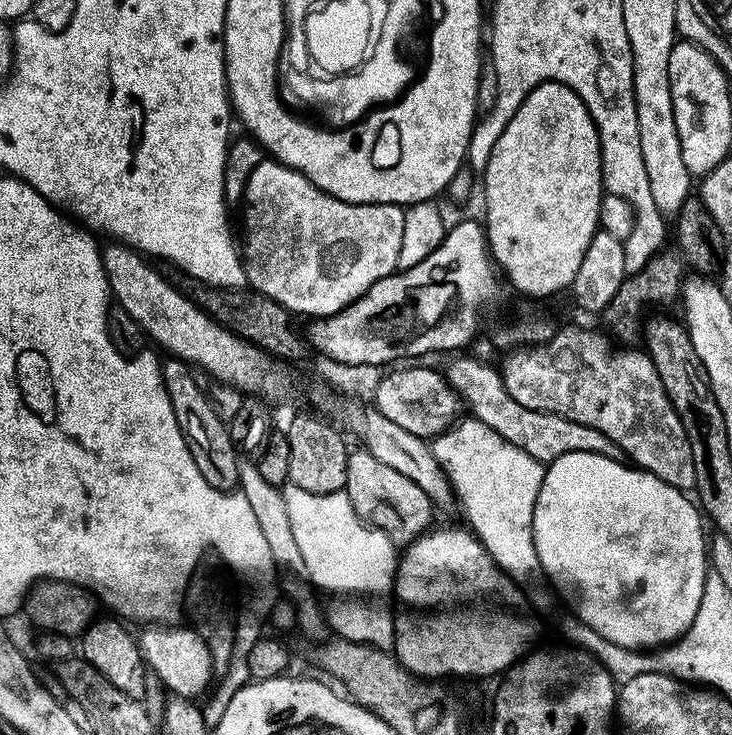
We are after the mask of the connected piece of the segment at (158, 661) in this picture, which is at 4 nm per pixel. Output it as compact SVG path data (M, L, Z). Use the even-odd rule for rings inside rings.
M154 626L148 628L139 637L140 650L145 665L160 678L161 682L172 692L171 695L179 699L198 700L208 688L214 665L208 643L195 629L181 626Z

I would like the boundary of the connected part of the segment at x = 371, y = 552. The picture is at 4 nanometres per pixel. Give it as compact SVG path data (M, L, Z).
M289 483L283 493L286 510L290 510L290 526L294 529L294 539L298 541L302 558L306 561L308 579L325 597L332 596L332 601L329 604L327 601L326 604L326 616L334 632L336 628L335 635L351 640L353 644L367 644L369 648L381 650L391 649L396 642L394 593L398 567L398 549L392 539L379 528L373 528L372 525L365 524L362 518L358 518L347 491L319 496Z

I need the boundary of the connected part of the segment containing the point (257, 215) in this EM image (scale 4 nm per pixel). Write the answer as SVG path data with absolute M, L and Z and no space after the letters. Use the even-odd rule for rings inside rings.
M265 160L244 189L242 259L250 288L297 317L333 316L358 302L378 282L396 275L405 234L405 209L398 204L347 204L309 182L300 172Z

